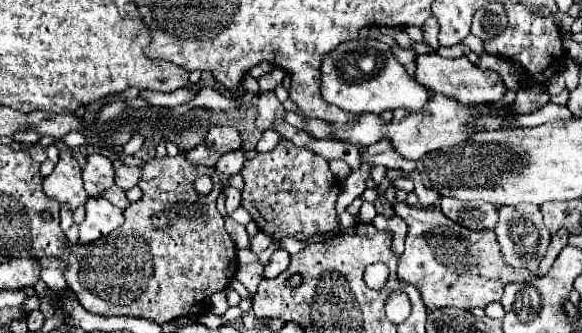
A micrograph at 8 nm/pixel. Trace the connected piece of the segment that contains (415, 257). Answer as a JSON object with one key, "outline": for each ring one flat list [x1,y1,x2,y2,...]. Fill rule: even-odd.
{"outline":[[395,198,393,208,407,224,405,252,399,258,397,274,403,282,417,286,429,310,445,306,459,310,485,308,501,300,505,284,529,280,531,274,527,270,517,270,503,262,493,230,467,230,445,218,441,210,417,210,399,198]]}

